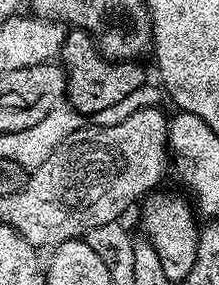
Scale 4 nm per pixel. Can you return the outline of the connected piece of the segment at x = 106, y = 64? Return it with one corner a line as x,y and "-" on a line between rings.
73,29
66,34
59,62
65,69
65,93
68,106
78,116
94,117
100,110
116,105
125,97
147,83
145,71
137,61
114,61
106,59
97,49
89,32

